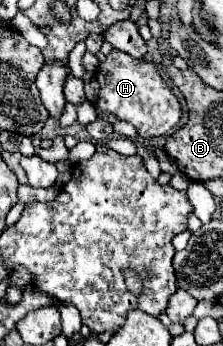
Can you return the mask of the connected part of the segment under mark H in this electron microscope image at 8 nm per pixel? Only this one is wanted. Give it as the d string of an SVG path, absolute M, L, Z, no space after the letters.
M112 49L112 53L100 63L96 79L100 83L98 109L114 113L118 119L132 123L140 137L152 139L158 135L168 135L178 125L182 117L180 103L164 83L154 63L146 63L144 59L132 59L124 51Z

